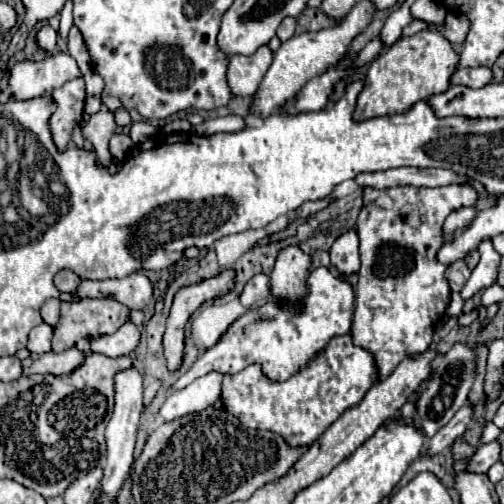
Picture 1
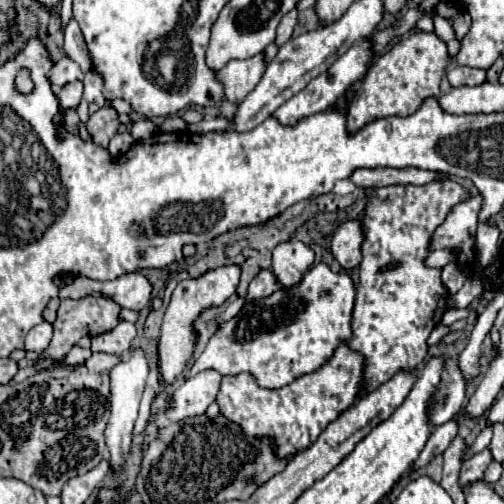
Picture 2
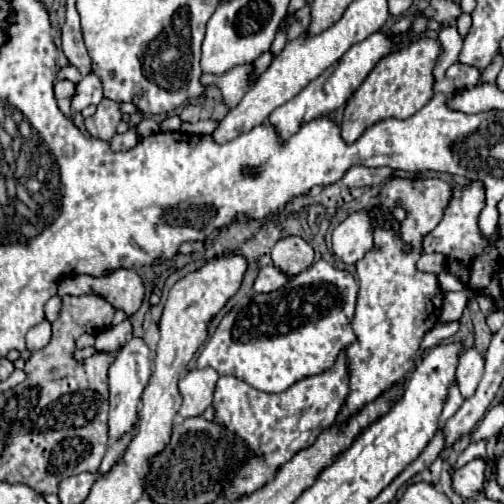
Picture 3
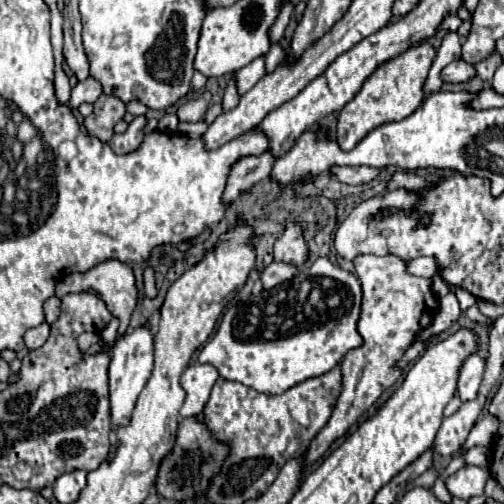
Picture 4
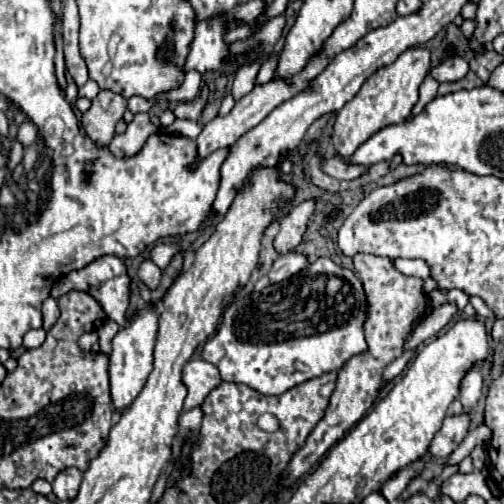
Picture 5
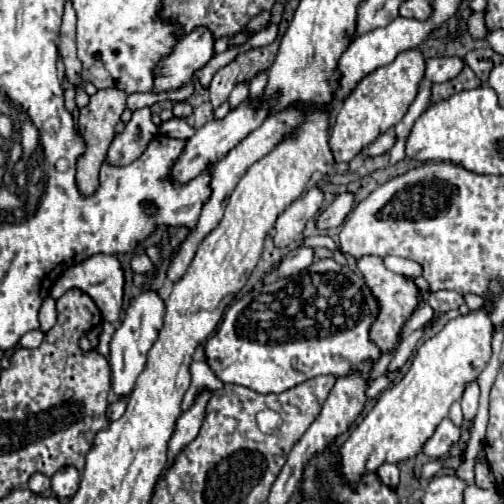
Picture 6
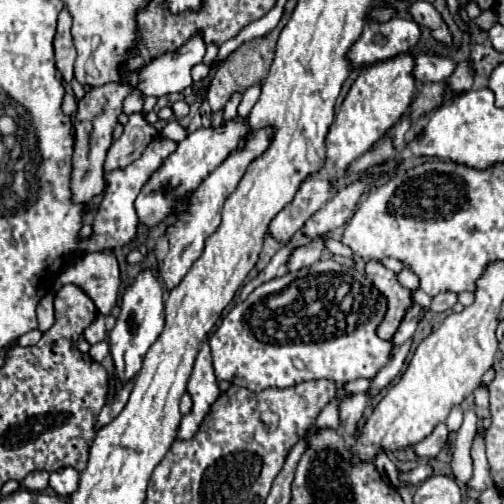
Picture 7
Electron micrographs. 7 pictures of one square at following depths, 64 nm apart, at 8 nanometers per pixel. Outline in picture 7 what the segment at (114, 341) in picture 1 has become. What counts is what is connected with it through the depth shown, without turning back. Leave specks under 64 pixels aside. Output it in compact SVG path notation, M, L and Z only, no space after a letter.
M94 252L74 258L55 282L51 294L55 297L67 284L80 286L94 300L98 312L110 316L112 308L118 304L120 282L116 256L112 252Z

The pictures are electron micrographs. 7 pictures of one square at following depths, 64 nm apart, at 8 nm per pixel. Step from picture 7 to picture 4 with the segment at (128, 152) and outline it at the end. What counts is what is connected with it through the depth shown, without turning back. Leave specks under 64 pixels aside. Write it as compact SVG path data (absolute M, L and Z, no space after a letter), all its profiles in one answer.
M138 116L132 120L132 124L128 126L128 130L124 134L114 134L114 138L110 140L110 148L116 152L116 154L128 154L132 150L136 150L144 138L144 128L146 124L146 118L144 116Z

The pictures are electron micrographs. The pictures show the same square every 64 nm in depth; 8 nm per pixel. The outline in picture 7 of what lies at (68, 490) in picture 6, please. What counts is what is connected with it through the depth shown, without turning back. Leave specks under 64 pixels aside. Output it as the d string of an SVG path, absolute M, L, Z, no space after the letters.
M62 468L50 474L50 488L58 494L58 496L72 496L78 488L78 470L74 468Z

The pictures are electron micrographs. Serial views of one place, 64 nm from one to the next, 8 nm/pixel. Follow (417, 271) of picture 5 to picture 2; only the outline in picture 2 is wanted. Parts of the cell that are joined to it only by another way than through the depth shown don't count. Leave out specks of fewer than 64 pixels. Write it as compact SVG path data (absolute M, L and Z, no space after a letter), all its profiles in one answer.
M434 250L428 258L426 258L426 264L428 266L434 266L434 268L444 268L448 262L454 262L456 256L452 256L452 250Z

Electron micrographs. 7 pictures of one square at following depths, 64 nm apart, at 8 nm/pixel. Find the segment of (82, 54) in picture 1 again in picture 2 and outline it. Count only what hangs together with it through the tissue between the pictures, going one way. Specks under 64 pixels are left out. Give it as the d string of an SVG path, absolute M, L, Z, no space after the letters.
M70 20L70 24L66 26L66 32L64 32L64 52L82 68L82 72L92 70L92 62L90 62L86 42L84 42L82 32L74 20Z

